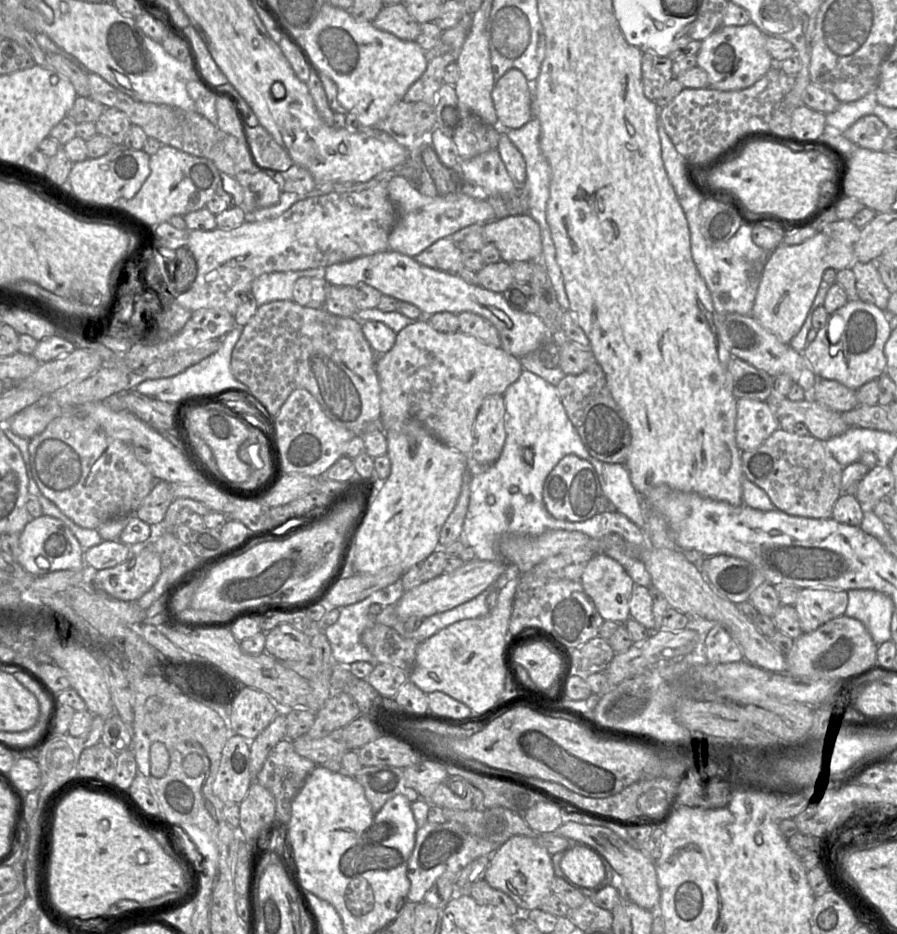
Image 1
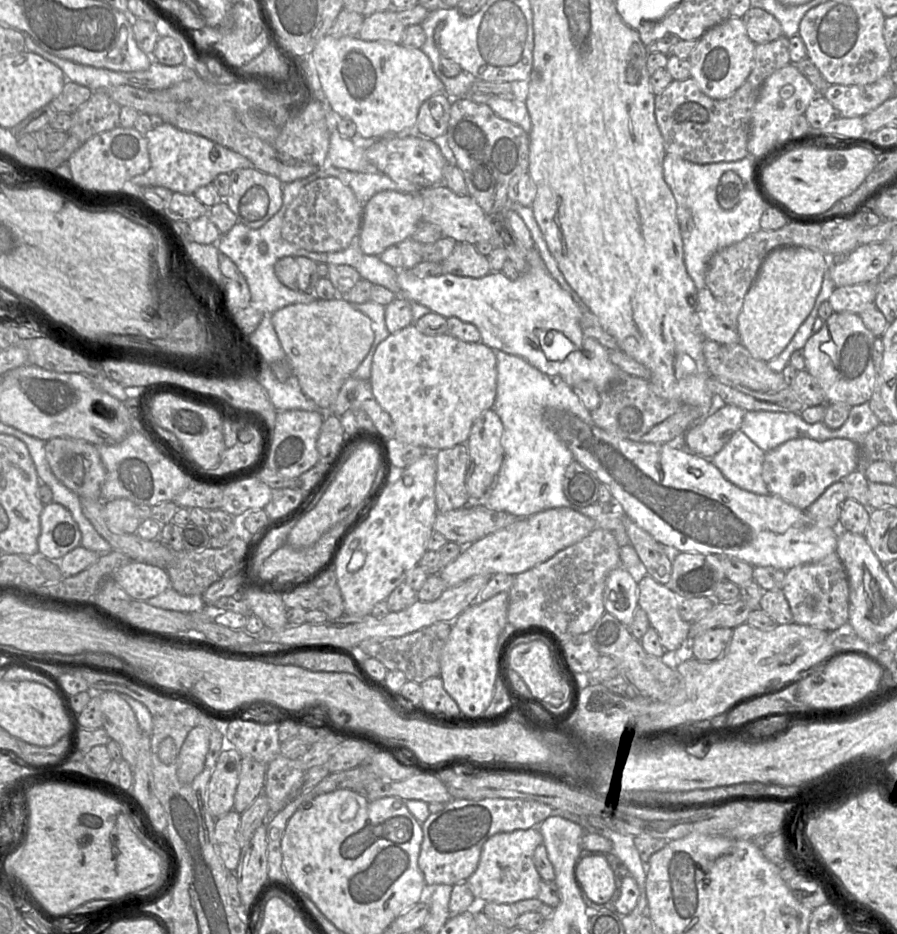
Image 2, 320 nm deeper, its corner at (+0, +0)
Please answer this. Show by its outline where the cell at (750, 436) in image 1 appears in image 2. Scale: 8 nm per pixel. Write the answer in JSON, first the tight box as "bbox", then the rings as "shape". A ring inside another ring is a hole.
{"bbox":[685,404,744,459],"shape":[[[718,404],[709,415],[685,432],[685,449],[711,459],[741,428],[744,413],[735,405]]]}

